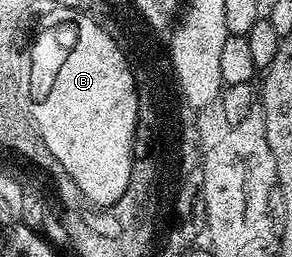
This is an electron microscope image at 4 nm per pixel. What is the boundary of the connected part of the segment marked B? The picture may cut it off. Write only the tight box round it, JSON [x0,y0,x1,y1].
[31,16,138,207]

